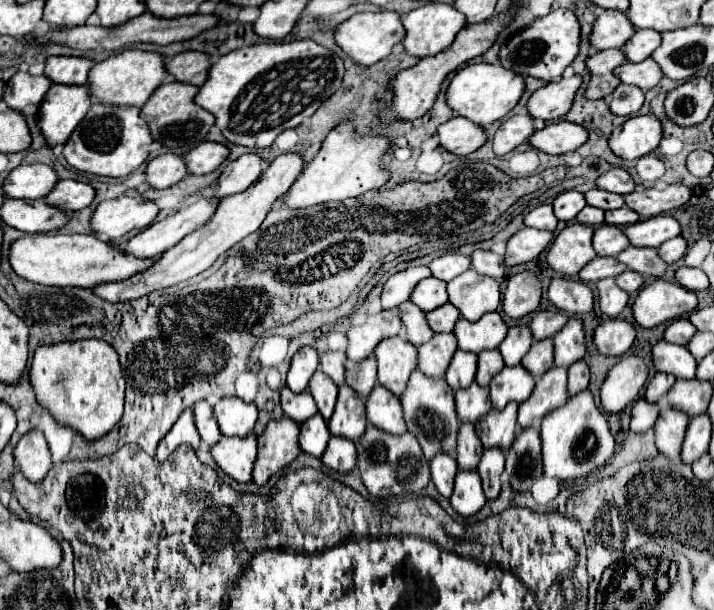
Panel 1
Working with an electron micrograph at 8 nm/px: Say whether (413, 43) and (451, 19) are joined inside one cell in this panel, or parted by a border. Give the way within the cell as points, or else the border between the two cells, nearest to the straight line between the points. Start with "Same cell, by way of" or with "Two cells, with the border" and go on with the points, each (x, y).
Same cell, by way of (433, 23)

